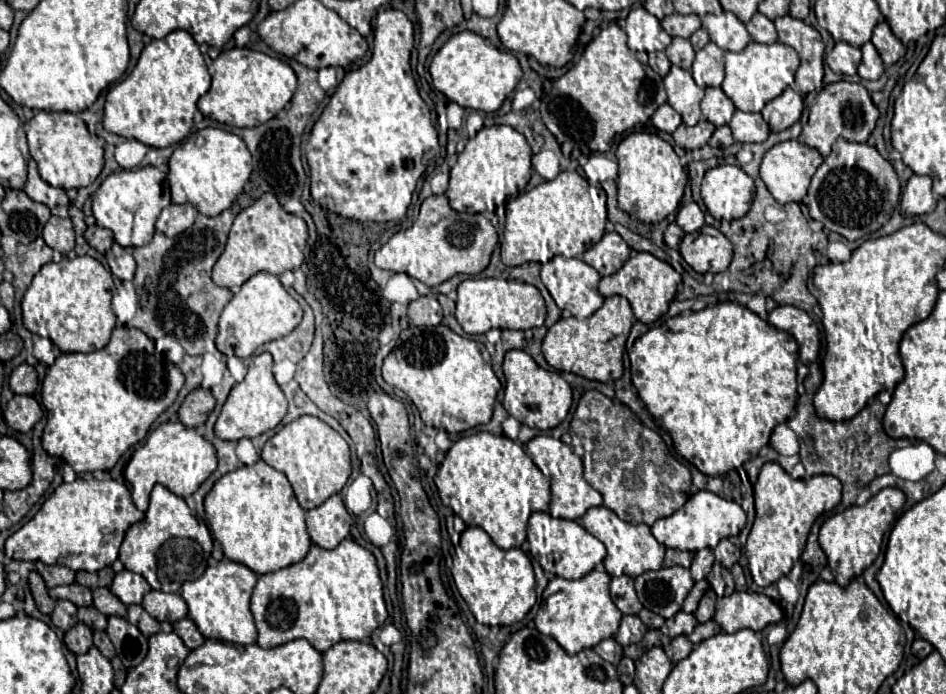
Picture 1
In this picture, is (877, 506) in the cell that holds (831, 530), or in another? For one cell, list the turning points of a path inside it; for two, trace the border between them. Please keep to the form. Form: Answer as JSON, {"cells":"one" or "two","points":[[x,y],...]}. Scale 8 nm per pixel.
{"cells":"one","points":[[845,541],[858,517],[872,513]]}

